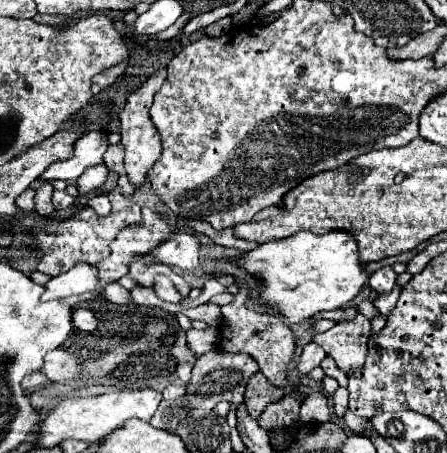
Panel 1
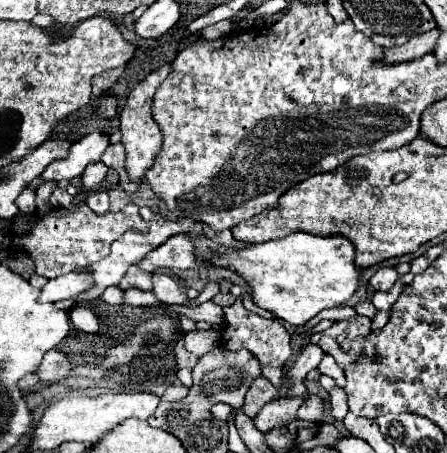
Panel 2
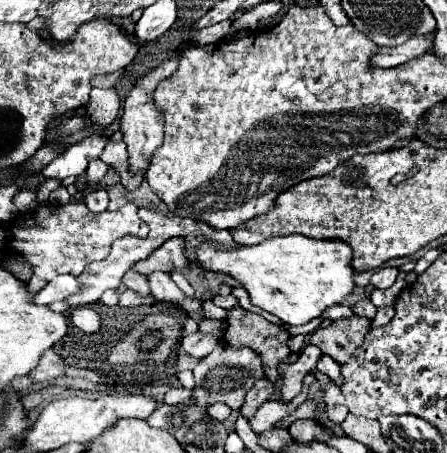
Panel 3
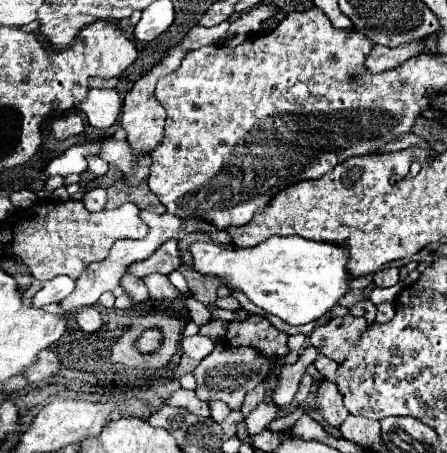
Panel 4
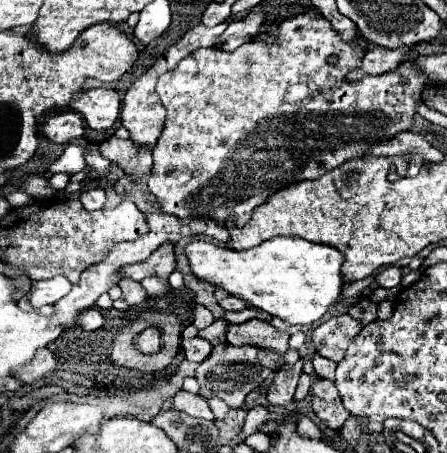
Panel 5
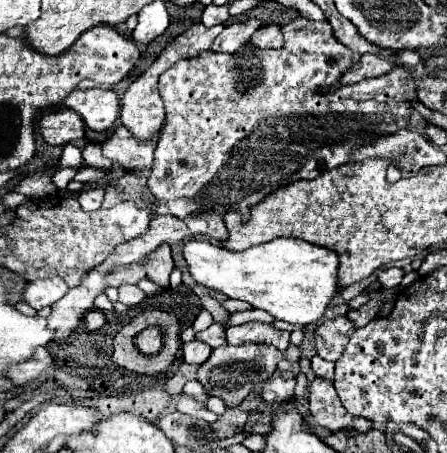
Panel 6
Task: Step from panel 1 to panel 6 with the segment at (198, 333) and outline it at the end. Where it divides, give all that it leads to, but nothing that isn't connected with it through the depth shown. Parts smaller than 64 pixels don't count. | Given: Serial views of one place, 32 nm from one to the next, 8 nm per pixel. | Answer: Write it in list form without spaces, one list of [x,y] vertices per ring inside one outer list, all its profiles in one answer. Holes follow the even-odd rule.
[[[194,340],[194,342],[188,342],[188,344],[182,344],[182,352],[184,352],[184,362],[200,366],[210,358],[212,348],[208,344],[204,344],[204,342]]]

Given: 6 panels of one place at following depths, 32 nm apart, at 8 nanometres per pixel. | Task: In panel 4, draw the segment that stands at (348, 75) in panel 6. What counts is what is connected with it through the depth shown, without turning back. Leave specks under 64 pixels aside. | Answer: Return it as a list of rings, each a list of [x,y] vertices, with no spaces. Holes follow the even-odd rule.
[[[414,40],[408,44],[402,44],[398,48],[386,48],[386,46],[374,46],[372,52],[366,56],[366,70],[372,74],[380,74],[386,70],[392,70],[400,64],[404,64],[406,60],[410,60],[412,56],[418,56],[422,52],[422,42]]]

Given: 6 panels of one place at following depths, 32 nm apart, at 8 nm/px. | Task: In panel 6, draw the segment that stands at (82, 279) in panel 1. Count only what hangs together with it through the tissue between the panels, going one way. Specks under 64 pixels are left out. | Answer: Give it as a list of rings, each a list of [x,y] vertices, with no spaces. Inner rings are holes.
[[[44,278],[44,280],[34,280],[28,282],[20,300],[32,306],[34,310],[40,310],[44,306],[52,306],[56,300],[60,300],[68,292],[68,286],[64,284],[62,278]]]

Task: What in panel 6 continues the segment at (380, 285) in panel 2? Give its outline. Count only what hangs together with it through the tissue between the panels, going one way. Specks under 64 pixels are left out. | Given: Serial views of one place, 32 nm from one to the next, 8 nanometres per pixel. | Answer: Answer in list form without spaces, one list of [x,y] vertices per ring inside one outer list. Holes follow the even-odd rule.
[[[388,268],[388,270],[382,270],[380,276],[378,276],[378,282],[386,288],[394,288],[402,282],[404,278],[404,270],[402,268]]]

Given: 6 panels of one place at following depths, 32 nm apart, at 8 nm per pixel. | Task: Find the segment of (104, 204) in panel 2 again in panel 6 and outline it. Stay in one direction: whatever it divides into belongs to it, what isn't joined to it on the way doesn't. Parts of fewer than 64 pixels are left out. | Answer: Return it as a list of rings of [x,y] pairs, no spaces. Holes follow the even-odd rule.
[[[92,188],[92,190],[82,190],[78,194],[78,202],[80,202],[80,208],[82,210],[98,210],[102,206],[102,200],[104,200],[104,190],[102,188]]]

